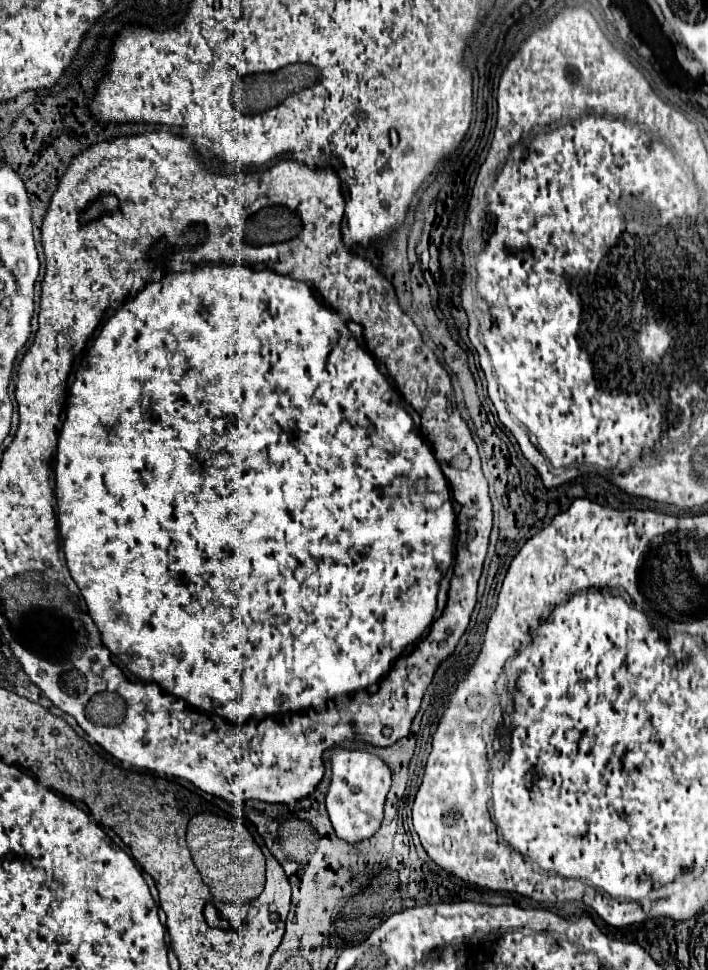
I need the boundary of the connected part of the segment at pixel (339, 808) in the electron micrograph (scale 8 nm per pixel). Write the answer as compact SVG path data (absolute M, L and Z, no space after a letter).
M335 750L331 756L331 766L333 778L325 802L335 834L349 844L357 844L361 840L371 838L379 830L383 820L385 796L391 786L391 770L379 756L347 750Z

